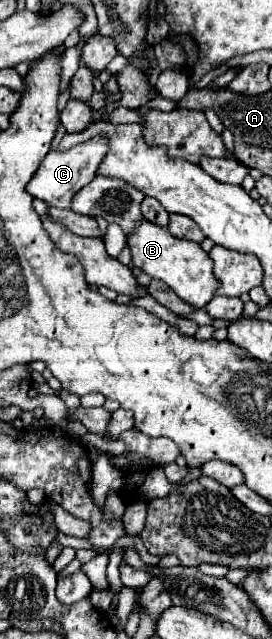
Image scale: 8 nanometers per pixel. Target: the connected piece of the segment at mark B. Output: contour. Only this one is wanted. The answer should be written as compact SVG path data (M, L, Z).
M142 222L134 234L130 234L130 250L132 250L132 266L140 268L148 276L166 282L170 290L174 290L184 302L194 308L204 308L218 288L218 280L212 272L210 256L196 242L186 242L174 238L168 230L154 226L152 222Z

